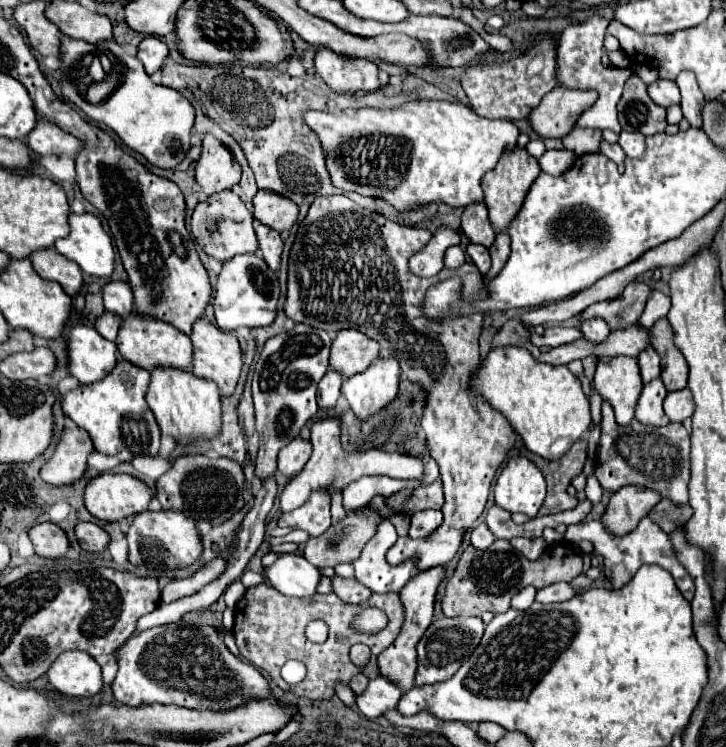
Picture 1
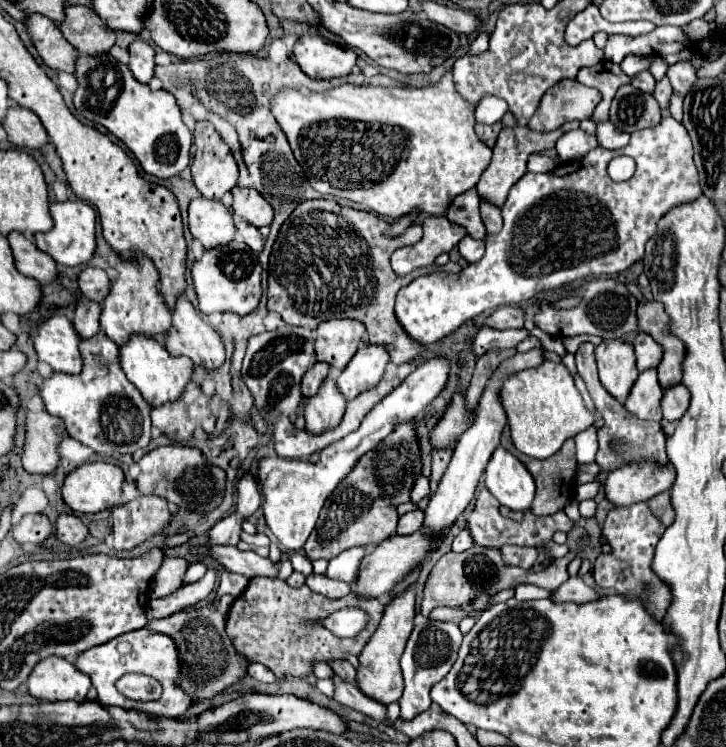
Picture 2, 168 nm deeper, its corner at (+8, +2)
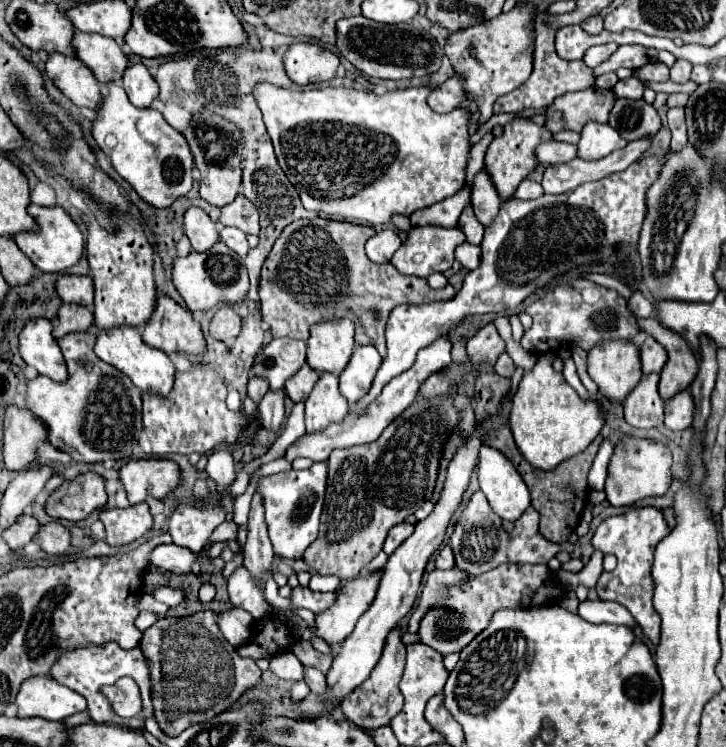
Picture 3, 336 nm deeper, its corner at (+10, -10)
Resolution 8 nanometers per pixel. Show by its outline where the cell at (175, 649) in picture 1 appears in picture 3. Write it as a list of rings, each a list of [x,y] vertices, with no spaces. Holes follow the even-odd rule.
[[[102,644],[102,646],[88,646],[88,648],[76,648],[72,652],[66,652],[64,656],[60,656],[60,660],[56,660],[54,668],[48,674],[52,680],[56,680],[62,686],[68,686],[72,690],[76,690],[78,694],[82,694],[88,702],[88,712],[90,718],[94,722],[102,722],[102,724],[120,724],[120,726],[128,726],[128,728],[142,728],[144,726],[144,718],[152,716],[152,698],[150,698],[150,670],[142,658],[140,648],[132,648],[132,650],[122,650],[118,644]],[[122,676],[130,676],[136,680],[140,694],[142,694],[142,712],[134,718],[120,718],[112,706],[108,704],[108,698],[102,694],[102,686],[110,686],[116,684],[118,678]]]

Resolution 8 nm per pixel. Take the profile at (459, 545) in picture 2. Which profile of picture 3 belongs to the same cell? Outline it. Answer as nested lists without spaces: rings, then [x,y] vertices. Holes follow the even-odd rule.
[[[442,546],[438,552],[436,552],[436,568],[442,568],[442,570],[448,570],[454,566],[454,556],[452,556],[452,550],[450,546]]]

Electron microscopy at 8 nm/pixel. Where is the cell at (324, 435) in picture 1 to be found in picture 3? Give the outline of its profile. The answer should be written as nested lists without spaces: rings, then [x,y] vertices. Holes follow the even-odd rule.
[[[320,374],[304,405],[306,432],[320,432],[328,424],[344,420],[348,402],[338,390],[338,374]]]

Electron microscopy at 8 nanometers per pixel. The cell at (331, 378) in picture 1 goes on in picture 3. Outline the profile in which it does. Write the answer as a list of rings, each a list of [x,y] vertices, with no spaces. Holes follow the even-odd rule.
[[[304,364],[304,368],[300,368],[300,372],[296,372],[296,376],[288,380],[288,384],[284,384],[284,390],[292,402],[304,402],[308,398],[308,392],[314,388],[316,380],[318,380],[316,370]]]

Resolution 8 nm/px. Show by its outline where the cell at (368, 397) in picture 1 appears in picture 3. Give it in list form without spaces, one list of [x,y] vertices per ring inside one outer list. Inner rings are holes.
[[[356,346],[344,372],[340,374],[340,392],[348,404],[356,404],[364,398],[372,386],[372,380],[382,364],[382,358],[374,346]]]

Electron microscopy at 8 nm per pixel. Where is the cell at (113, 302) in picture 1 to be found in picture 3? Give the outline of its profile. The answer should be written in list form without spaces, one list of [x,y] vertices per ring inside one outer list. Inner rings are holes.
[[[62,274],[56,280],[56,292],[62,302],[76,302],[86,308],[92,308],[94,300],[94,286],[90,276],[76,276],[76,274]]]

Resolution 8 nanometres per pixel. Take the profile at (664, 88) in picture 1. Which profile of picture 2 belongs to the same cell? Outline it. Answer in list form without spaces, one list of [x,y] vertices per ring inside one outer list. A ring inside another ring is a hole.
[[[640,72],[638,76],[632,78],[630,84],[632,84],[634,88],[646,92],[646,94],[652,94],[652,92],[654,92],[654,86],[656,86],[656,80],[650,76],[650,72]]]

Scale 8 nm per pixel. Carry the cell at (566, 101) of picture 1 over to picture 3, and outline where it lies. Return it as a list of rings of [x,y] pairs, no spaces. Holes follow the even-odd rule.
[[[596,86],[580,92],[566,92],[564,96],[556,98],[548,106],[546,128],[550,132],[560,132],[560,130],[580,132],[582,126],[590,120],[608,122],[614,102],[616,102],[616,96],[612,90],[602,90]],[[554,112],[564,114],[564,118],[554,120]]]

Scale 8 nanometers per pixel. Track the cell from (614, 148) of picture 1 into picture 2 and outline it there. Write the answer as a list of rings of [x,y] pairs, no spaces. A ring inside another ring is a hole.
[[[570,130],[566,132],[558,142],[556,142],[556,152],[560,156],[562,162],[570,162],[570,160],[578,160],[582,158],[586,152],[594,150],[598,146],[596,136],[578,130]]]

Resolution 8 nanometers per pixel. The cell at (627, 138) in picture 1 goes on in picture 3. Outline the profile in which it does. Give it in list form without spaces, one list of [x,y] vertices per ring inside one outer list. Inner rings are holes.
[[[588,122],[580,132],[576,156],[582,160],[600,160],[614,150],[624,148],[628,142],[610,126],[600,122]]]

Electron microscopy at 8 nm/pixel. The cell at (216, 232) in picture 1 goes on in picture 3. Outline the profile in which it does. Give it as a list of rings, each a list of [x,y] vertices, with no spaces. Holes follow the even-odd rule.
[[[188,208],[184,212],[184,234],[196,252],[204,252],[218,242],[216,226],[202,208]]]

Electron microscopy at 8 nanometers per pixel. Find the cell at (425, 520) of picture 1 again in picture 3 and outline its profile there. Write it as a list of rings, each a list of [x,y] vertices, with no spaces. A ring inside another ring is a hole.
[[[408,522],[396,524],[396,526],[388,532],[388,538],[386,538],[386,542],[384,542],[384,552],[386,552],[386,554],[392,554],[412,532],[414,532],[414,526],[412,526],[412,524],[408,524]]]

